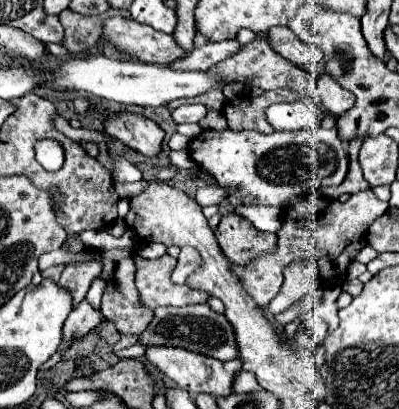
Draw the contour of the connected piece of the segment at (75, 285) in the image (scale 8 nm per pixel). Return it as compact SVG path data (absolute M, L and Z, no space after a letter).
M85 263L85 265L71 265L63 269L63 275L59 279L61 287L65 287L67 291L71 291L73 297L73 307L77 307L77 303L81 303L81 299L85 299L93 279L101 273L101 263Z

